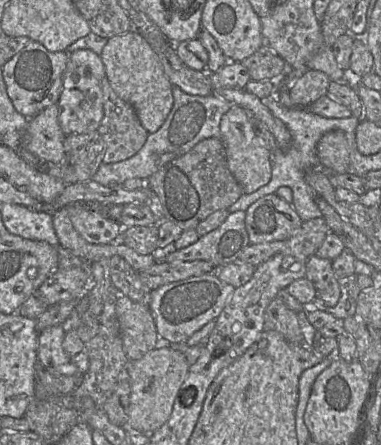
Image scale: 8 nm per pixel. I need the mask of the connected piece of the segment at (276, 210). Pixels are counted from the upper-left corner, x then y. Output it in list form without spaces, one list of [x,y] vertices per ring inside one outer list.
[[[275,193],[258,199],[245,212],[250,244],[288,239],[303,222],[292,205]]]

